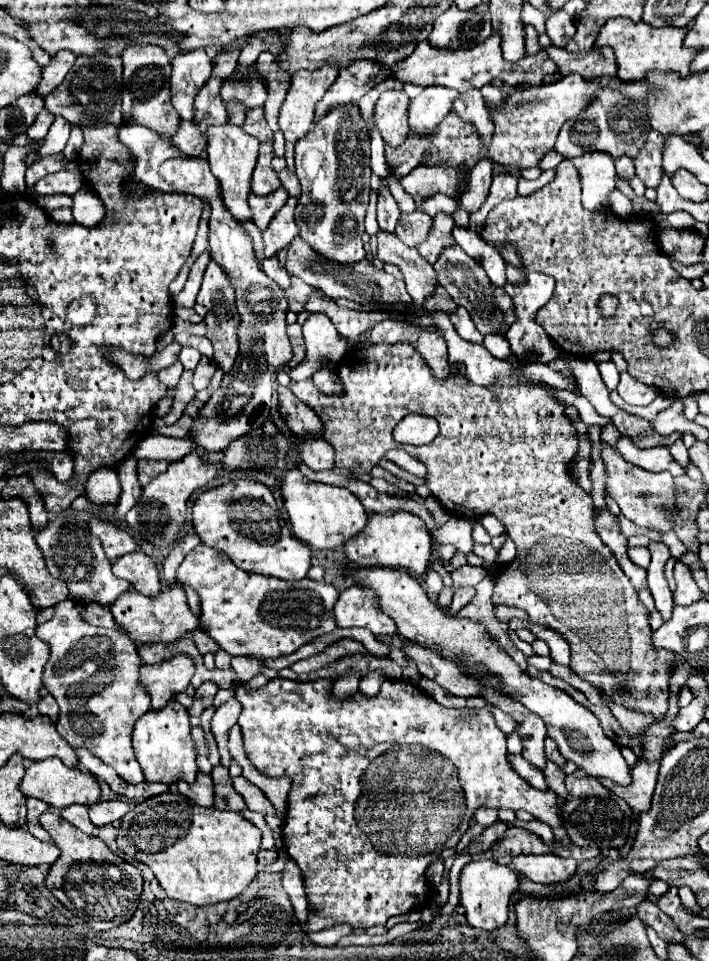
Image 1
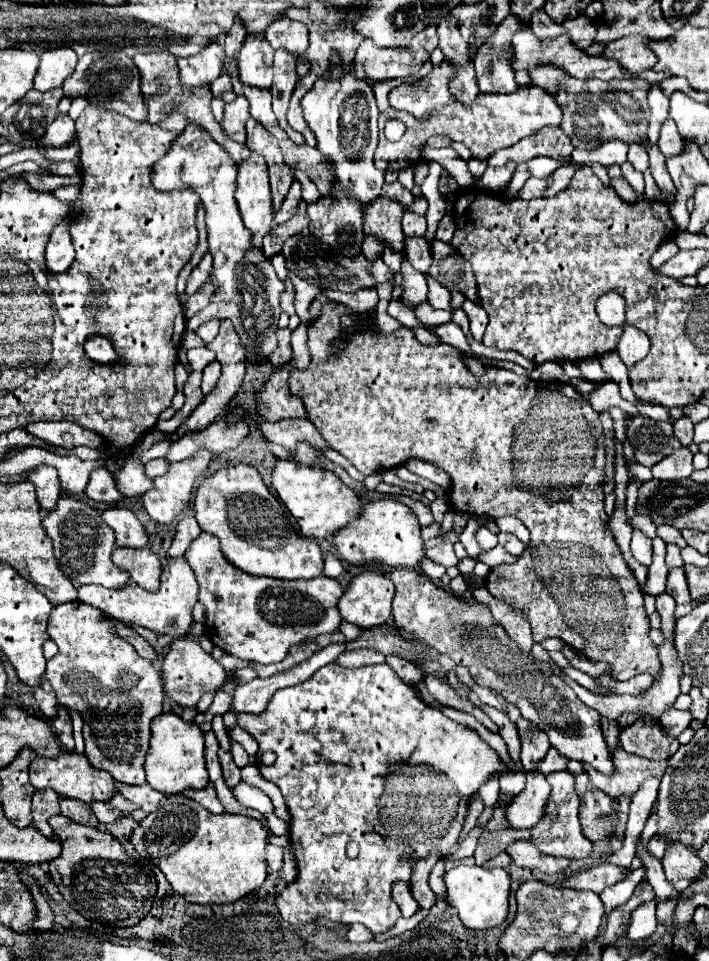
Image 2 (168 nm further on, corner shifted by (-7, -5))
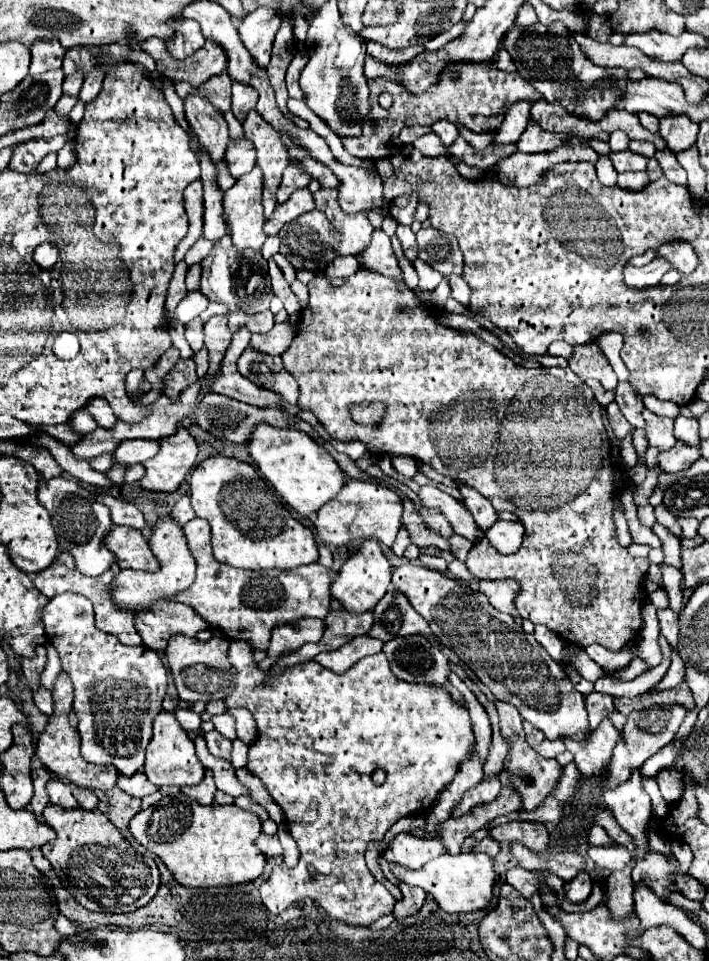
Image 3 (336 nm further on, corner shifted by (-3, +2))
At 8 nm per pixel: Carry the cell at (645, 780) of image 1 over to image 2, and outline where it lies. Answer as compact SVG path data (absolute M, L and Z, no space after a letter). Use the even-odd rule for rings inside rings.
M621 748L613 752L613 762L617 766L617 772L613 776L603 776L591 766L587 766L587 772L589 772L591 784L615 800L619 796L635 796L635 792L639 790L639 784L643 784L647 776L663 778L663 772L667 768L667 762L655 762L637 754L629 754Z

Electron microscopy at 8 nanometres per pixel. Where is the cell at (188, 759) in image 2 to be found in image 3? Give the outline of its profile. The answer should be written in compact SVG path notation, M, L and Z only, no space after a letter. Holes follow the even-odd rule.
M163 711L155 717L153 723L153 739L147 745L147 755L145 755L145 775L147 779L157 785L197 785L203 779L205 767L201 765L201 761L195 755L195 745L189 739L187 731L179 725L179 721L175 719L173 713Z

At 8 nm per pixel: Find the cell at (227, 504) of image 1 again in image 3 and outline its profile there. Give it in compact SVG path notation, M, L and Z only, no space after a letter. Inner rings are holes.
M209 457L195 467L189 479L191 485L191 505L197 517L207 519L213 535L213 555L219 563L227 563L237 569L295 569L299 565L317 563L317 543L309 527L293 519L289 507L275 493L271 485L257 477L257 471L243 461L233 457Z

